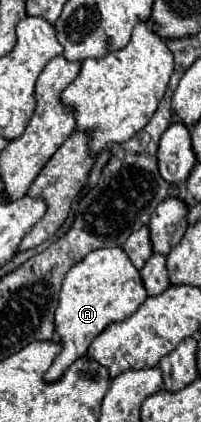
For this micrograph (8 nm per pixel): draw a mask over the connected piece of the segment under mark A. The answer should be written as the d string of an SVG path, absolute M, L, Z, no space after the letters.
M120 247L112 249L96 249L88 253L80 263L76 263L62 283L60 291L60 303L56 309L56 333L60 335L62 351L54 359L52 367L46 371L44 381L54 383L58 381L64 371L86 355L90 343L110 325L118 323L118 319L128 319L138 311L138 303L146 299L146 291L140 279L138 269L130 263L126 253Z

